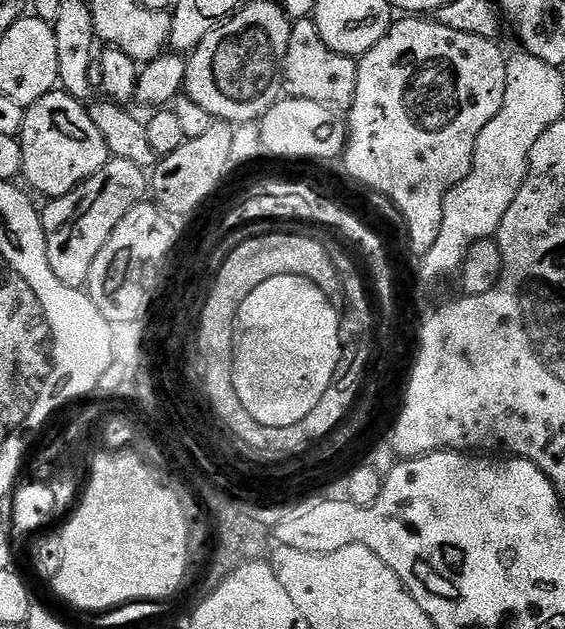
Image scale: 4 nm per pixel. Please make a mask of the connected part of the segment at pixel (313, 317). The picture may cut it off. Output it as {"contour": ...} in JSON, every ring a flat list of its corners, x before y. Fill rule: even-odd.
{"contour":[[280,275,262,283,239,309,234,383,240,402,267,427,289,427,323,398,340,360,339,310,305,277]]}

